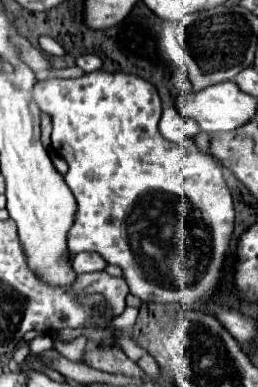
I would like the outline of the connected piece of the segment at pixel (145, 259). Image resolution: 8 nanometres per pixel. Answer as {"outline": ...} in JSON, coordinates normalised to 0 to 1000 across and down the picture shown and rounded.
{"outline":[[[376,181],[376,186],[329,191],[314,202],[151,202],[128,222],[128,264],[143,269],[143,279],[159,289],[182,289],[198,300],[198,320],[205,320],[198,380],[267,424],[267,439],[244,460],[252,460],[260,481],[275,486],[275,496],[291,501],[291,517],[306,527],[291,579],[267,599],[275,661],[291,661],[306,651],[376,651],[422,682],[469,687],[508,760],[523,760],[554,780],[725,780],[725,786],[748,786],[748,780],[779,780],[779,775],[826,765],[841,755],[857,682],[864,682],[864,667],[872,667],[872,651],[888,636],[888,615],[903,599],[895,496],[872,475],[857,429],[841,424],[841,413],[818,398],[779,393],[748,362],[717,362],[717,367],[678,372],[678,367],[640,362],[616,346],[609,315],[616,315],[616,295],[624,295],[624,253],[616,253],[601,222],[578,217],[570,207],[523,196],[523,191],[477,191],[477,186],[430,191],[407,181]]]}

